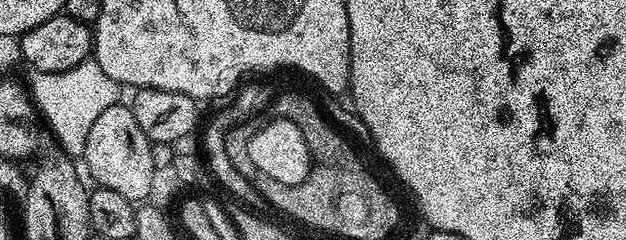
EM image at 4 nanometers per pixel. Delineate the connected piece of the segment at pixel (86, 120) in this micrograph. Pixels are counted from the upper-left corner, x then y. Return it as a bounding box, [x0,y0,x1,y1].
[28,58,120,158]

